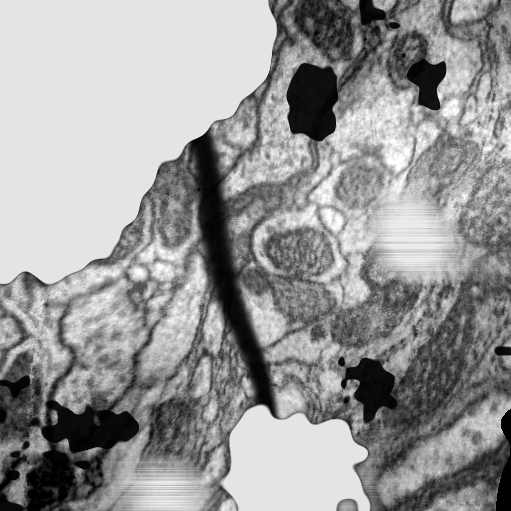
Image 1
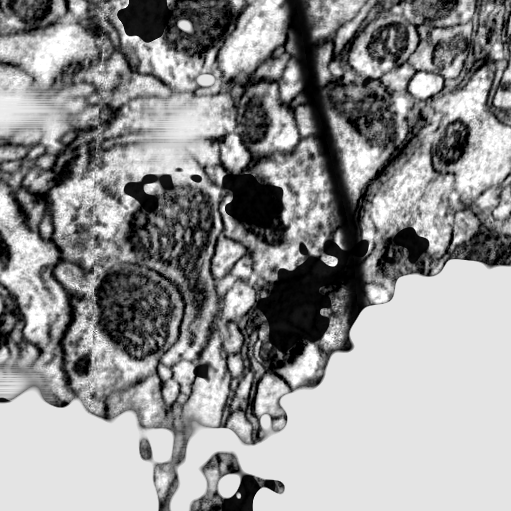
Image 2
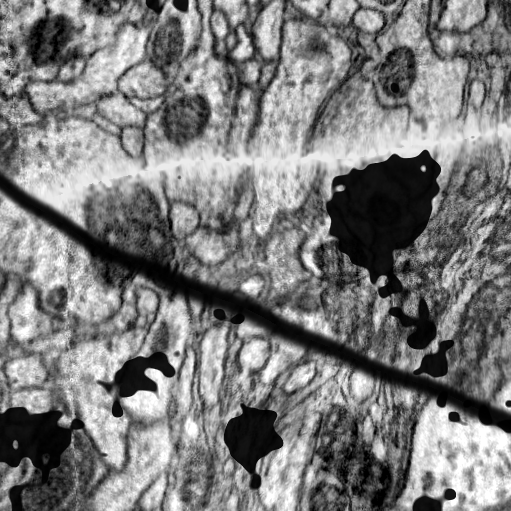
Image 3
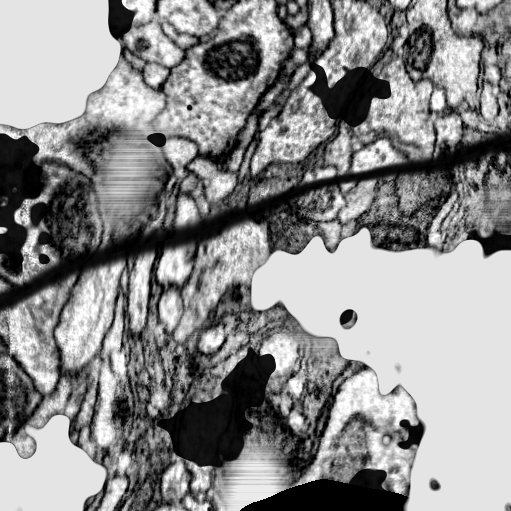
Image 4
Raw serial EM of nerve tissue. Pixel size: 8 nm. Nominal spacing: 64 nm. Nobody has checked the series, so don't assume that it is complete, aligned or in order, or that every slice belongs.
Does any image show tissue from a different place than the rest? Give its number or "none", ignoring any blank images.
none

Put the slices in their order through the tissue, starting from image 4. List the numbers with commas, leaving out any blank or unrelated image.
4, 3, 1, 2

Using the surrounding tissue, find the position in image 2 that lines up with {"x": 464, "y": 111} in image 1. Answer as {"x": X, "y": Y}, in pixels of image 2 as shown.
{"x": 503, "y": 200}

